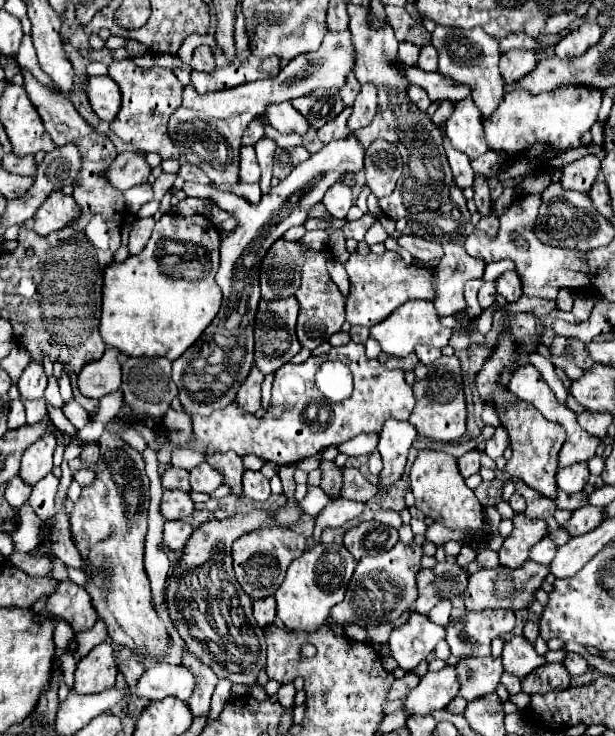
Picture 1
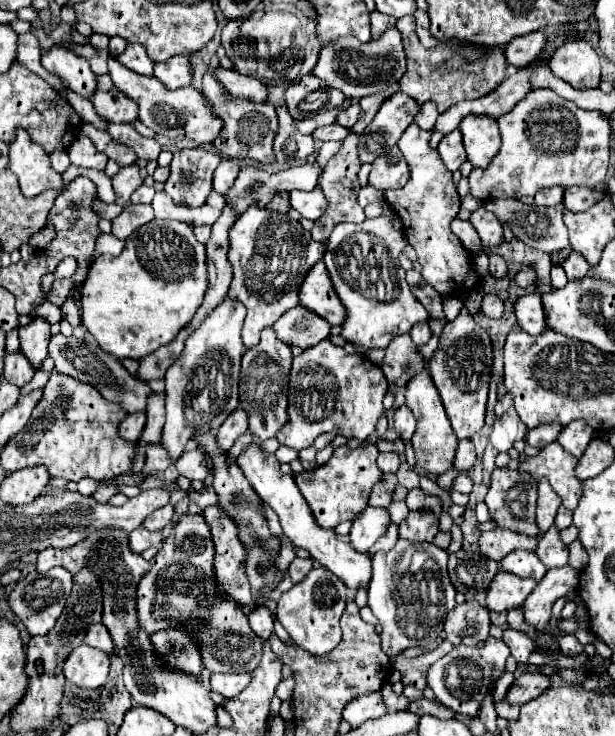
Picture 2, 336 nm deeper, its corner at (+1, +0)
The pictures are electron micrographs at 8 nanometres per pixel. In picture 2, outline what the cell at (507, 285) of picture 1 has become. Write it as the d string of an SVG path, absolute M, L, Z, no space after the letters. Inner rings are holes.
M524 266L524 268L520 268L520 272L516 274L514 282L516 282L516 286L520 286L520 288L528 288L530 284L534 284L534 278L536 278L534 270L528 268L528 266Z

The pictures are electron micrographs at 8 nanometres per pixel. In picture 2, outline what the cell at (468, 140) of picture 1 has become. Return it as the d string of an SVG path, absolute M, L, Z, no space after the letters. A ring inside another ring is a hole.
M468 114L458 128L464 136L464 148L468 160L480 168L488 166L492 156L496 156L496 152L500 150L500 132L496 120L488 116Z

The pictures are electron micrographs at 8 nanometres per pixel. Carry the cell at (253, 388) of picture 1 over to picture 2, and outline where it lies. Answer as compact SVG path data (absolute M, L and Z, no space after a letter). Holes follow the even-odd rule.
M238 408L238 410L232 412L232 416L228 416L228 420L218 428L216 438L218 438L220 448L222 448L222 450L224 450L224 448L232 448L234 440L236 440L240 434L244 434L246 430L248 430L248 412L242 410L242 408Z

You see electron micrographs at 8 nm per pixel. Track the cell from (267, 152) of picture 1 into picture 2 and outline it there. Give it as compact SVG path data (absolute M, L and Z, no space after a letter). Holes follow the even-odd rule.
M252 204L252 208L248 208L232 226L230 230L230 252L228 252L228 260L232 262L234 274L232 274L232 284L228 290L230 298L238 298L240 302L244 302L244 306L248 308L246 320L244 320L244 346L256 346L260 342L260 330L266 326L272 326L286 310L298 306L300 298L300 284L304 282L304 276L310 272L312 264L316 264L318 260L322 260L324 256L324 242L316 242L312 240L310 232L304 230L300 224L290 224L288 214L280 214L268 208L260 208L260 204Z

